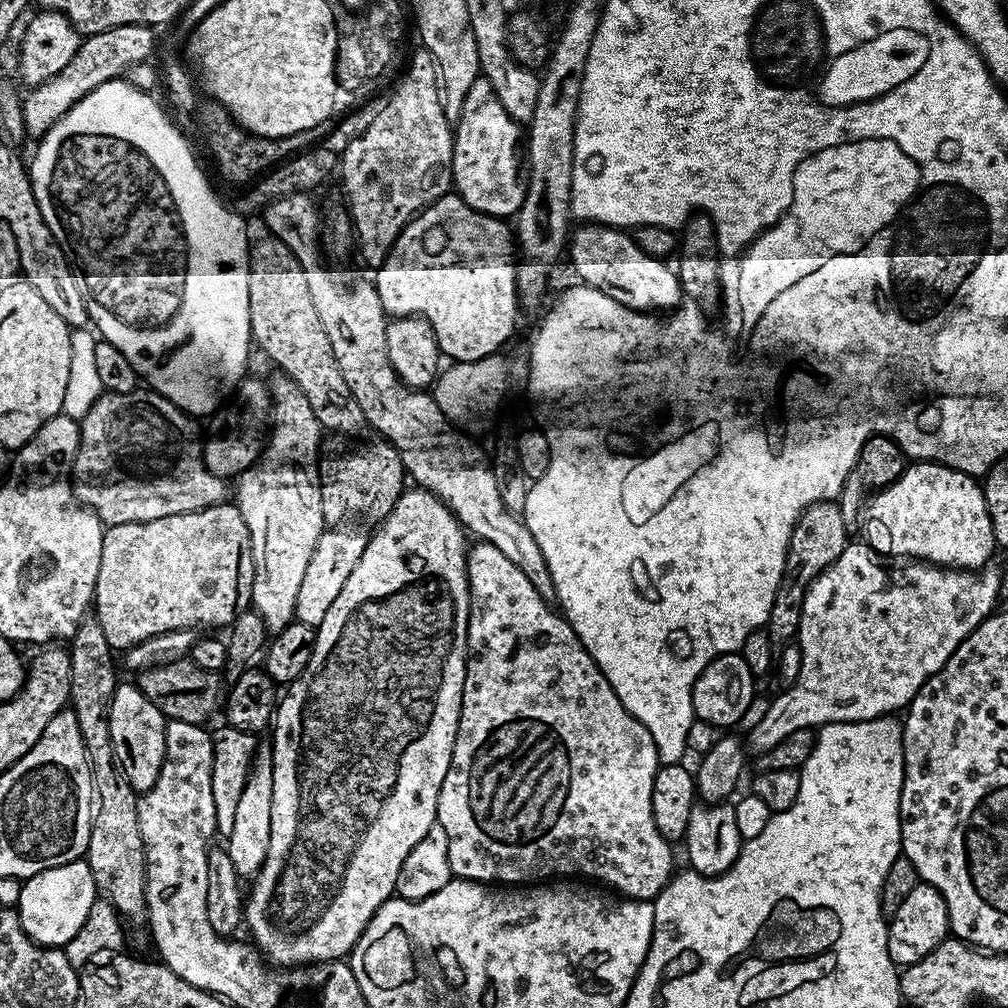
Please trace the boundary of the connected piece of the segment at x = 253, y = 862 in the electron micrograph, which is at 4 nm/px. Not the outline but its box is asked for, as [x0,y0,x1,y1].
[226,743,274,877]

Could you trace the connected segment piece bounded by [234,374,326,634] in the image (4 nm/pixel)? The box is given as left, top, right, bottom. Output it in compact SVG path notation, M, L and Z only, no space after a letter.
M276 374L272 384L270 380L270 400L270 431L266 443L260 459L240 473L234 500L250 530L254 562L251 607L264 620L269 633L276 634L283 633L283 628L293 623L306 565L326 525L322 518L318 467L322 422L314 410L310 410L306 394L302 394L288 376Z

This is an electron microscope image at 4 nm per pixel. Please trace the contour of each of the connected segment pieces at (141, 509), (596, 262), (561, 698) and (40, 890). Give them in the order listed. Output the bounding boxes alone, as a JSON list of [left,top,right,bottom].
[[72,387,225,526],[566,222,680,314],[436,542,674,901],[16,858,95,947]]

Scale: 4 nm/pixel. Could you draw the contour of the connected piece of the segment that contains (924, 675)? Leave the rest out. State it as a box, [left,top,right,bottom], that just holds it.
[746,542,1002,753]

